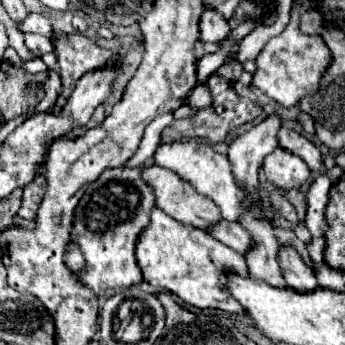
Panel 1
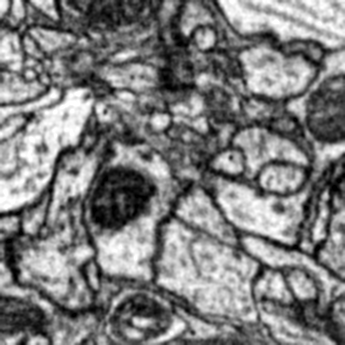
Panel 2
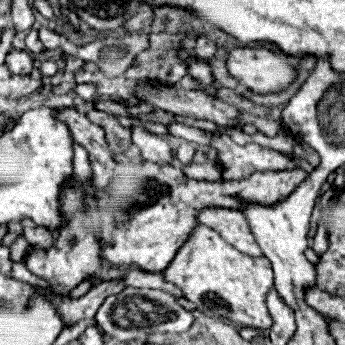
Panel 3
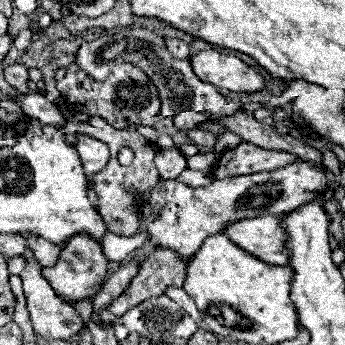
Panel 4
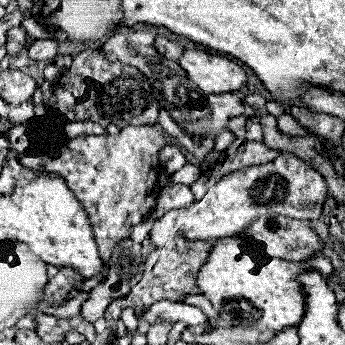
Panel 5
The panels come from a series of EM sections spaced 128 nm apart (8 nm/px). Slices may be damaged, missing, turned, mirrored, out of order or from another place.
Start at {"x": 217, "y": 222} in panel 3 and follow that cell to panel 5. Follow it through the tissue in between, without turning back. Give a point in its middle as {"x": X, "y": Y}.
{"x": 287, "y": 239}

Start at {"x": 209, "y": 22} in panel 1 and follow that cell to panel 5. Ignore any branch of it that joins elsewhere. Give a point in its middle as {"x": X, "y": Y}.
{"x": 167, "y": 47}

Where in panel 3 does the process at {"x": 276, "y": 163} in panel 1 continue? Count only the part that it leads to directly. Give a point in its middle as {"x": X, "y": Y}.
{"x": 148, "y": 214}

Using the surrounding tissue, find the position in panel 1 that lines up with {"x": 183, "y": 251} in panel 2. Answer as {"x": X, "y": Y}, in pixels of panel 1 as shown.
{"x": 182, "y": 253}

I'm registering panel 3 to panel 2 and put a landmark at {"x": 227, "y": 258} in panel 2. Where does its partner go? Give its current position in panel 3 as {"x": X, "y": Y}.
{"x": 230, "y": 252}

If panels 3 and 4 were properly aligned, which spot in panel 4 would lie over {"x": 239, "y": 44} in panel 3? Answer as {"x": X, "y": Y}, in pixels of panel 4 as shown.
{"x": 225, "y": 47}

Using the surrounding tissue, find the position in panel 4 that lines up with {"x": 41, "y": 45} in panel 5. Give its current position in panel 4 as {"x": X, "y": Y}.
{"x": 42, "y": 46}

